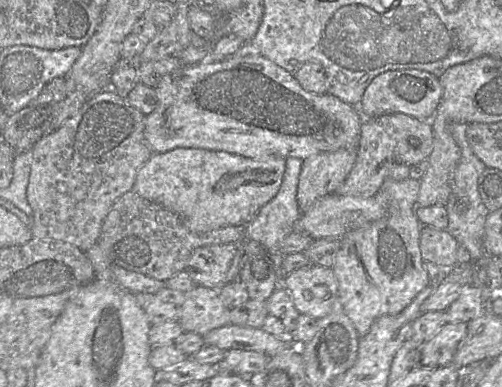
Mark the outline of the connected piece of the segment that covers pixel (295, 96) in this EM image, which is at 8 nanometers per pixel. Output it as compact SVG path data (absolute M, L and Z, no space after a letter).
M250 54L242 58L224 58L223 60L205 61L195 65L184 65L166 75L155 88L158 105L145 117L144 136L153 153L164 153L178 147L200 148L212 151L225 151L251 159L278 156L284 159L296 157L304 160L314 154L334 151L342 148L357 148L364 117L358 107L354 107L331 94L315 94L303 89L295 75L281 68L271 60L259 54Z

